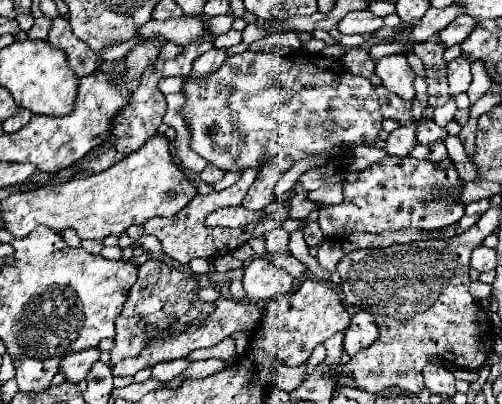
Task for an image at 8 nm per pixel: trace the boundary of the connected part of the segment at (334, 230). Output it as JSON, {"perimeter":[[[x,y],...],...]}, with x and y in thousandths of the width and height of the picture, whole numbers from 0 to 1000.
{"perimeter":[[[769,389],[717,423],[705,453],[685,453],[685,498],[633,512],[633,552],[649,587],[693,587],[709,572],[761,577],[789,567],[880,567],[924,532],[908,502],[908,458],[916,453],[900,394],[876,403],[833,399],[821,389]]]}

